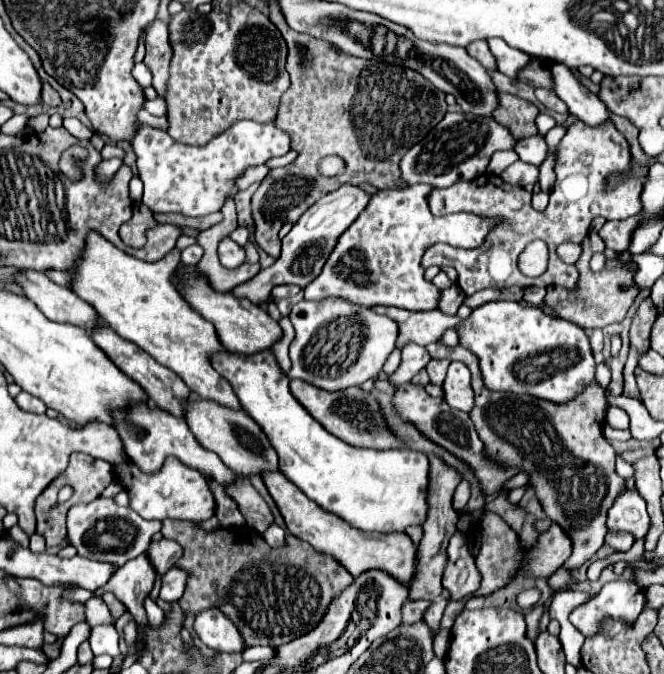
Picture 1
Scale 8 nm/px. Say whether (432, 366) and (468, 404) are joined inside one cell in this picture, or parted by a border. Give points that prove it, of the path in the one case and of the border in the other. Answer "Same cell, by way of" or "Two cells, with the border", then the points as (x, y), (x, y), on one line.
Two cells, with the border (442, 385), (444, 383), (445, 377), (447, 376), (447, 371), (450, 367), (451, 361)

